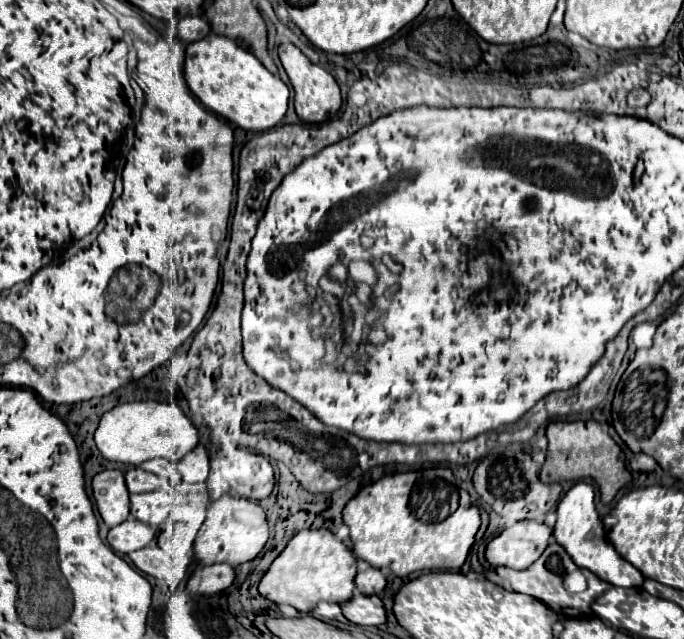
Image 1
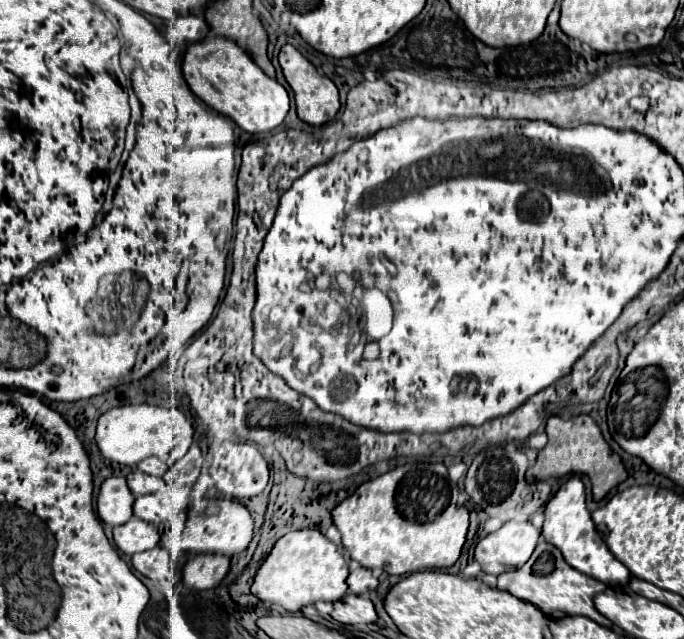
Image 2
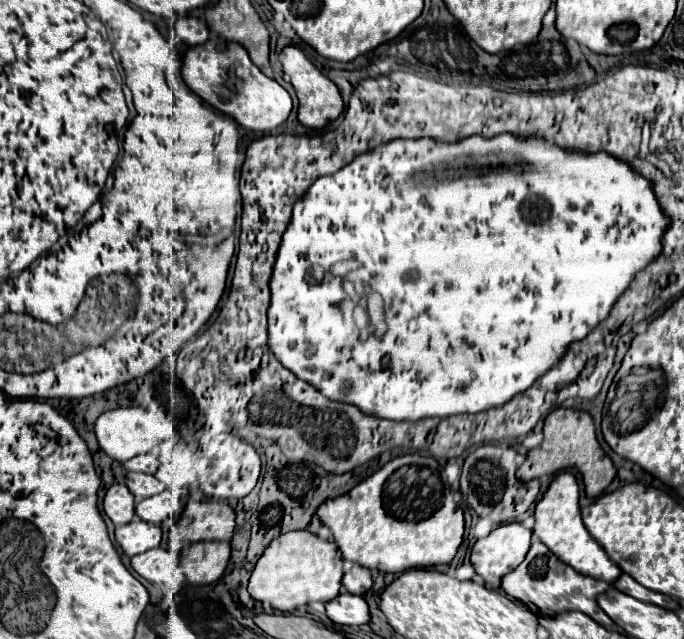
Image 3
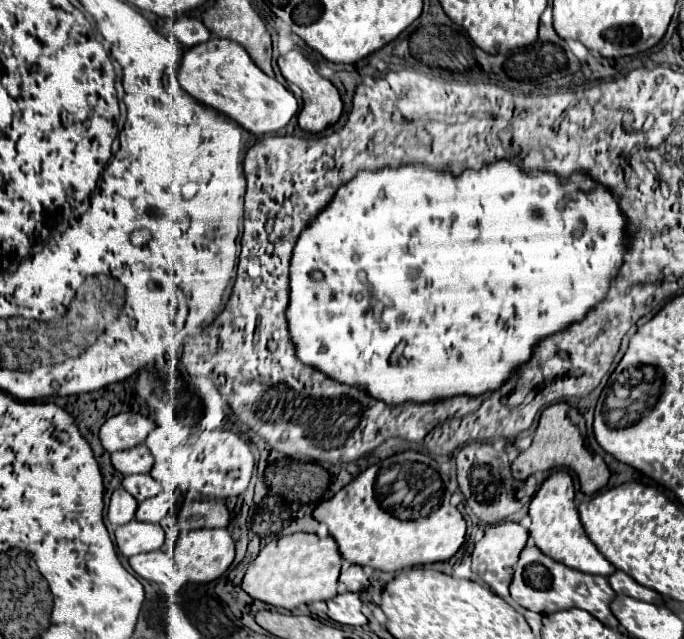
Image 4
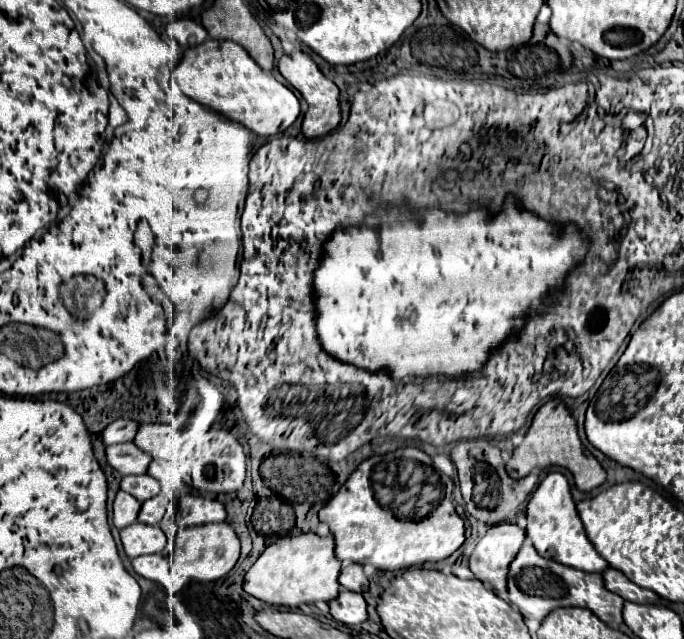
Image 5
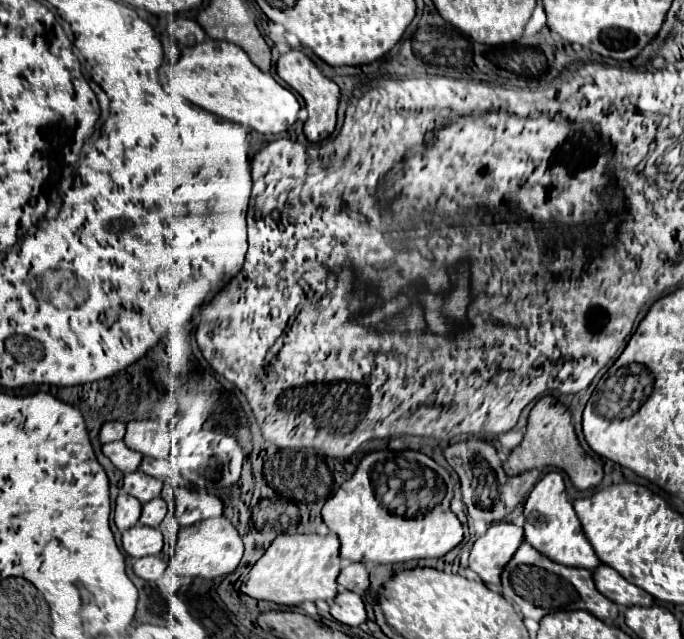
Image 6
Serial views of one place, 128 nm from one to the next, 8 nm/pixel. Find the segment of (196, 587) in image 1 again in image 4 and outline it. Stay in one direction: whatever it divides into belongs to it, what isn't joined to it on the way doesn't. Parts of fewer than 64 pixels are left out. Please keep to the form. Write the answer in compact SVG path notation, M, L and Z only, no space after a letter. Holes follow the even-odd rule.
M204 528L204 530L196 530L196 532L186 532L186 534L180 534L172 554L174 554L176 568L182 570L190 582L212 582L212 580L220 578L232 564L234 540L228 534L228 530Z

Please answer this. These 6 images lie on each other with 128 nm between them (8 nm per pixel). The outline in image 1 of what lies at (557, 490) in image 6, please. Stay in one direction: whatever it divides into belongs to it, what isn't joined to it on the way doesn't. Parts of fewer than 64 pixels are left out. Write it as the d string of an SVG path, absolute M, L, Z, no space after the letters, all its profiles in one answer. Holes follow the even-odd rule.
M578 482L574 484L566 496L558 502L558 522L554 526L554 538L558 540L558 544L562 544L566 548L566 552L572 556L572 560L580 566L580 568L588 568L590 572L594 572L598 578L602 578L604 582L612 584L612 586L622 586L622 588L642 588L644 584L644 576L638 568L630 566L608 542L608 538L604 536L604 524L596 512L596 504L594 504L594 488L586 482Z

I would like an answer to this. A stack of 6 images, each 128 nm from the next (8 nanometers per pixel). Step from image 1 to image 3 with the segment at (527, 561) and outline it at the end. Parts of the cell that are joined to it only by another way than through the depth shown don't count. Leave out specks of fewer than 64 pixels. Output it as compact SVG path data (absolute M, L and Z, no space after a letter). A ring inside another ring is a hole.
M508 522L494 528L486 538L480 538L472 548L472 564L476 572L484 578L484 582L498 588L502 576L512 572L524 560L526 552L530 550L530 538L532 538L532 530L528 530L520 522Z

